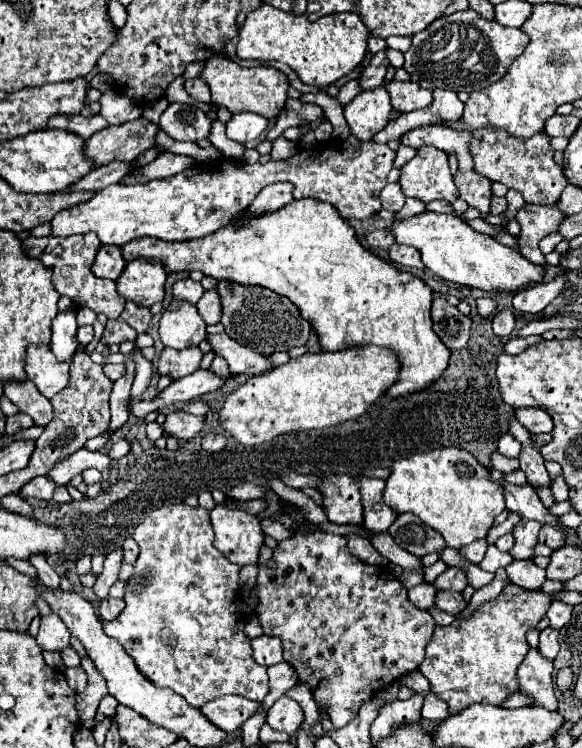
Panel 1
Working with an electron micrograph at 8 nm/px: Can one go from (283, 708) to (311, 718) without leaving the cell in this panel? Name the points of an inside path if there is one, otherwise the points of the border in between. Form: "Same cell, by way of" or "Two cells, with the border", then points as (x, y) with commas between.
Two cells, with the border (285, 696), (297, 701), (297, 703), (299, 703), (299, 705), (303, 709), (305, 717), (303, 718), (302, 725)

